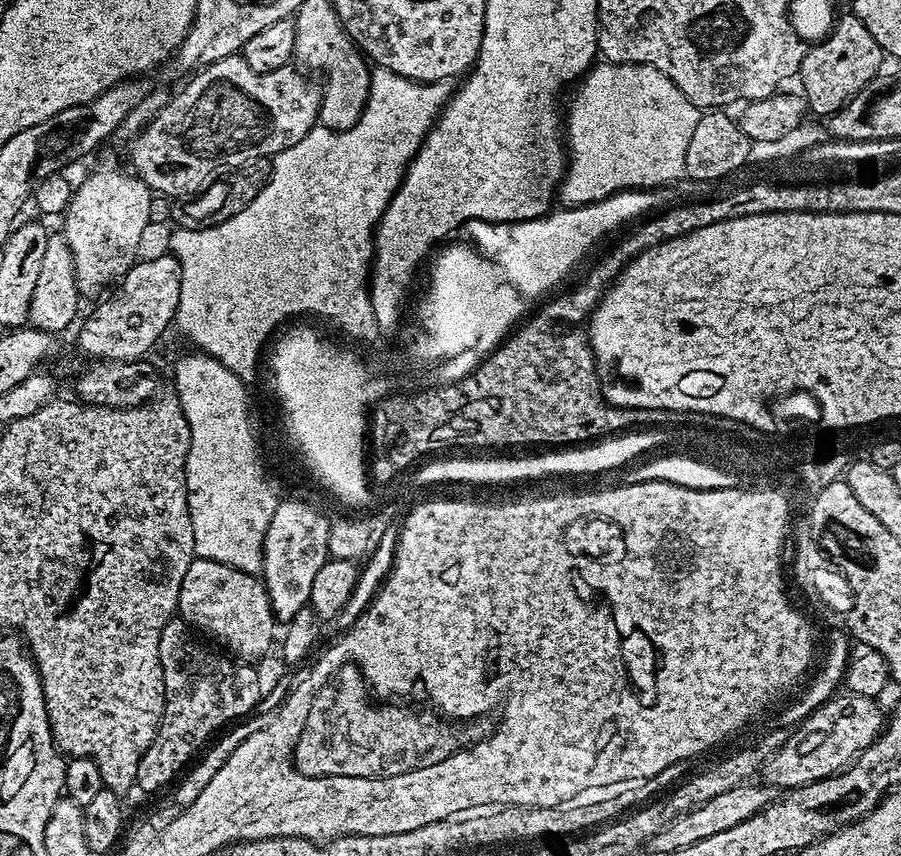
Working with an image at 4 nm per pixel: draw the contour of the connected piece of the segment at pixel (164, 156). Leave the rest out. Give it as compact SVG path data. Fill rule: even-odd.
M237 54L199 69L191 77L193 80L177 96L173 95L168 105L131 141L131 171L142 182L146 182L153 193L160 195L161 192L164 196L172 196L171 198L191 198L204 191L217 174L225 170L243 169L254 158L271 158L294 146L294 142L302 142L302 138L306 138L306 134L317 127L322 88L317 81L315 84L314 81L307 80L303 76L305 73L295 67L255 72L250 70L243 55Z

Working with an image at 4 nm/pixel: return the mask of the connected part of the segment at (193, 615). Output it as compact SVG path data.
M193 559L186 578L182 578L176 607L179 619L185 624L197 633L213 636L221 649L229 648L224 650L244 662L256 662L259 656L266 655L272 648L272 639L278 636L278 621L272 614L263 579L222 562Z

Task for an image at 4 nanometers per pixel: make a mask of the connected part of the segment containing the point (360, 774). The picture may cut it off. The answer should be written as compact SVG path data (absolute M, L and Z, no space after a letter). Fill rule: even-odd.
M348 658L336 665L330 673L325 674L314 696L308 694L308 706L306 716L300 724L298 736L290 742L290 756L288 756L288 768L300 778L300 780L348 780L356 782L372 782L378 784L378 774L382 774L382 780L390 778L403 778L423 770L430 770L430 764L444 758L444 754L450 754L456 748L464 748L464 756L474 754L480 744L486 742L486 734L490 732L490 722L474 722L464 726L448 726L438 724L436 720L436 697L429 692L428 684L422 680L422 718L410 718L398 710L372 710L364 704L362 694L362 664L356 658Z

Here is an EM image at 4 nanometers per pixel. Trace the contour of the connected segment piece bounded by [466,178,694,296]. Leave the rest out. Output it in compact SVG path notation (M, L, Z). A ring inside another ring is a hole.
M684 178L671 186L615 192L596 204L582 204L579 208L561 207L560 212L552 210L534 220L517 220L515 224L469 220L466 232L469 232L473 245L478 240L479 244L500 244L499 260L504 260L504 276L508 276L509 284L520 284L524 292L538 292L544 296L583 258L584 252L591 250L595 240L602 239L607 232L614 231L627 220L639 221L657 210L691 201L694 196L692 188L693 181Z

